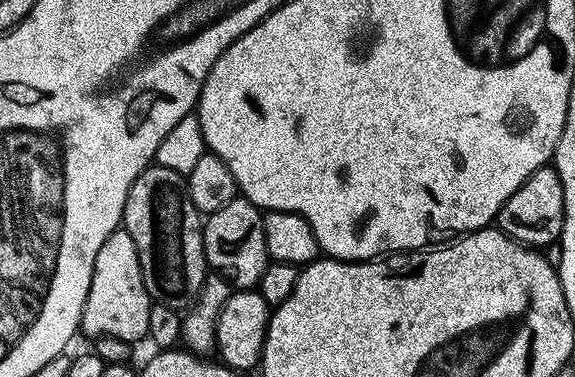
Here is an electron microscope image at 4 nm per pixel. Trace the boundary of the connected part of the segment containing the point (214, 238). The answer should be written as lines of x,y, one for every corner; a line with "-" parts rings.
238,195
226,207
207,214
204,226
204,249
207,268
220,274
229,286
237,290
255,290
259,286
266,267
270,264
264,213
243,195

